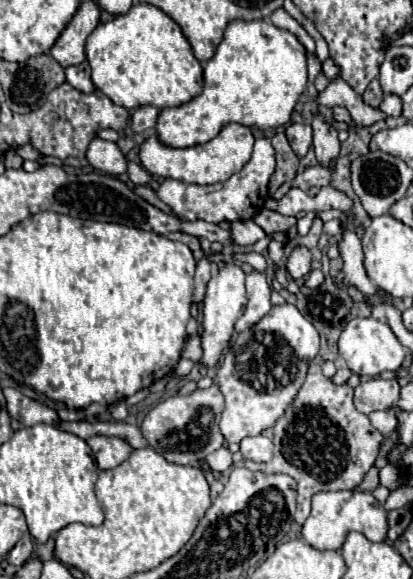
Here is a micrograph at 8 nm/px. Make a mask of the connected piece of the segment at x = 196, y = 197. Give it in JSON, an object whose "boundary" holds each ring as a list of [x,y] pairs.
{"boundary":[[[260,138],[254,144],[252,158],[244,164],[240,172],[230,176],[226,182],[210,184],[210,186],[198,186],[198,184],[184,184],[180,180],[166,178],[158,188],[158,198],[172,208],[172,212],[184,220],[204,220],[218,224],[222,220],[236,222],[236,220],[248,220],[256,216],[268,198],[268,180],[274,172],[274,148],[268,138]]]}

